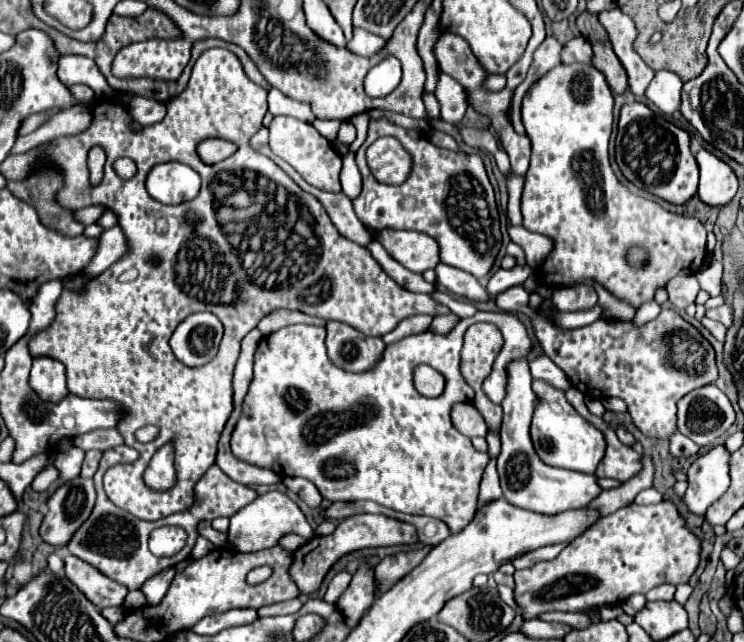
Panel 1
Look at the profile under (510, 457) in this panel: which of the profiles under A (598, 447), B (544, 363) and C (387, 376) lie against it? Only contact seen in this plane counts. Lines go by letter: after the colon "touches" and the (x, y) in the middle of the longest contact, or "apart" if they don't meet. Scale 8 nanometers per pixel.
A: touches (536, 451)
B: touches (529, 370)
C: touches (506, 376)

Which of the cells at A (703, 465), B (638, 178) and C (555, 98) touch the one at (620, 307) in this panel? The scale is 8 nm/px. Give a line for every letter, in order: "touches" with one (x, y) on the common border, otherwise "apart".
A: apart
B: apart
C: touches (613, 293)

